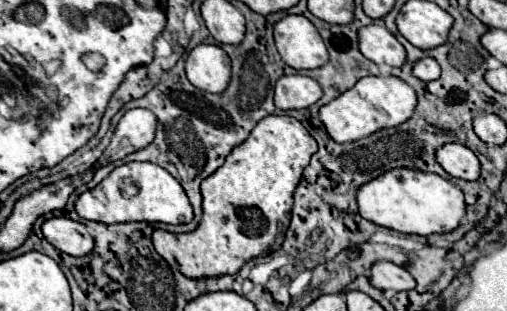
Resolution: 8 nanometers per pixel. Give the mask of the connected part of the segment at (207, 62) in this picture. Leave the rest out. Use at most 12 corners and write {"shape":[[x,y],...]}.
{"shape":[[198,44],[186,58],[188,80],[224,92],[230,58],[214,44]]}

